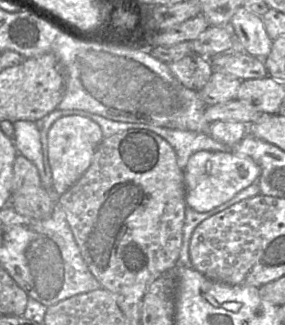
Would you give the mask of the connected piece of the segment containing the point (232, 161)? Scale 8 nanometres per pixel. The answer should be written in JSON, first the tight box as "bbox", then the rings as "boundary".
{"bbox":[183,151,260,212],"boundary":[[[198,151],[190,156],[183,172],[187,207],[197,212],[207,212],[255,184],[260,168],[251,158],[233,152]]]}

